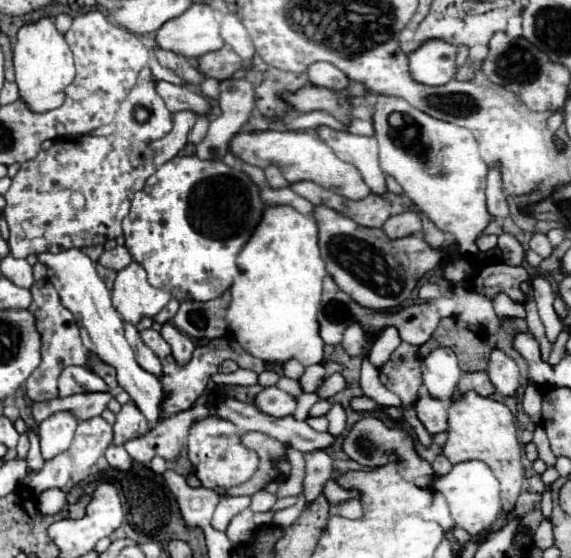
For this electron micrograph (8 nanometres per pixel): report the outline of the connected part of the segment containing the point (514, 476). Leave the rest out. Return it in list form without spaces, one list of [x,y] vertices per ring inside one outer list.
[[[470,391],[460,401],[450,403],[448,407],[448,441],[442,447],[444,457],[448,457],[450,463],[462,463],[480,459],[484,461],[494,477],[500,481],[500,495],[502,495],[502,517],[504,525],[508,519],[508,511],[516,505],[516,499],[522,489],[524,481],[524,467],[522,467],[522,445],[518,441],[514,417],[510,409],[492,397],[480,397],[478,393]]]

